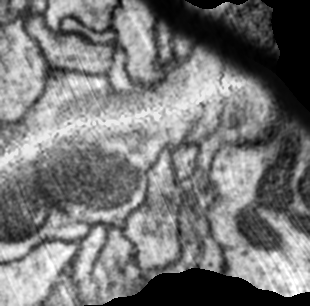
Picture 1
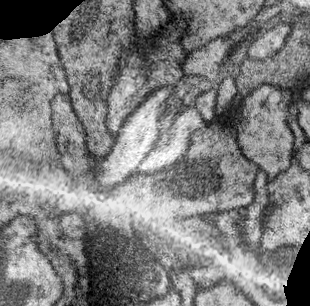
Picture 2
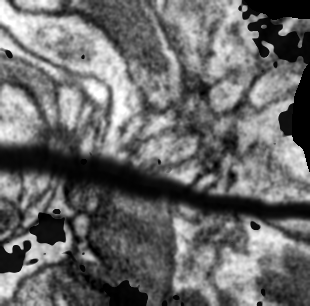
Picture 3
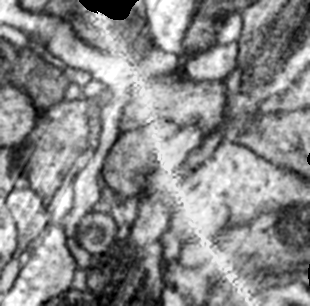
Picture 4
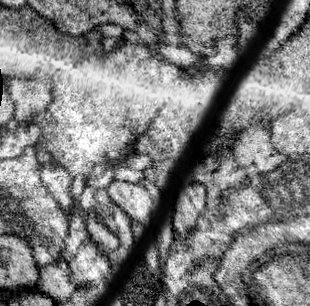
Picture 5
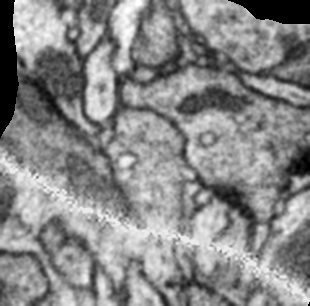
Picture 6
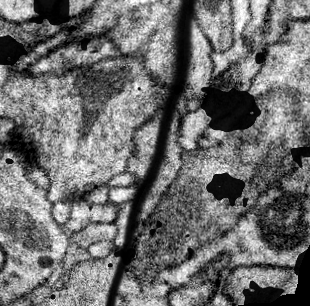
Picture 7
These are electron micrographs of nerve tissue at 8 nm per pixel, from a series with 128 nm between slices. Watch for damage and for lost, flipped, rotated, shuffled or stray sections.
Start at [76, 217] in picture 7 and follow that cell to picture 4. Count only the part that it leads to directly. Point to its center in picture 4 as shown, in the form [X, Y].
[97, 230]

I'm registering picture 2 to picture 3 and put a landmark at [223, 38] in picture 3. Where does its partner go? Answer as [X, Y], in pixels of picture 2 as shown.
[56, 36]

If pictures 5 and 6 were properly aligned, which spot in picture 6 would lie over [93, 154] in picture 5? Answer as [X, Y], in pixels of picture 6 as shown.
[238, 173]

